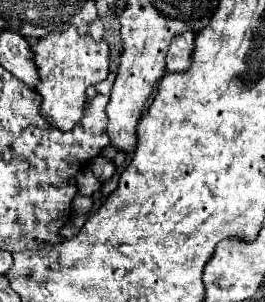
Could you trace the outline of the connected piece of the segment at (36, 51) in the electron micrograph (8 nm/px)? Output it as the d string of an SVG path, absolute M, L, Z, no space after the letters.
M69 28L59 34L43 36L35 46L31 46L31 50L39 70L39 86L35 92L43 98L39 112L49 126L67 132L83 116L87 86L105 80L109 74L109 46L107 42L95 42L89 34L81 36L75 28Z

